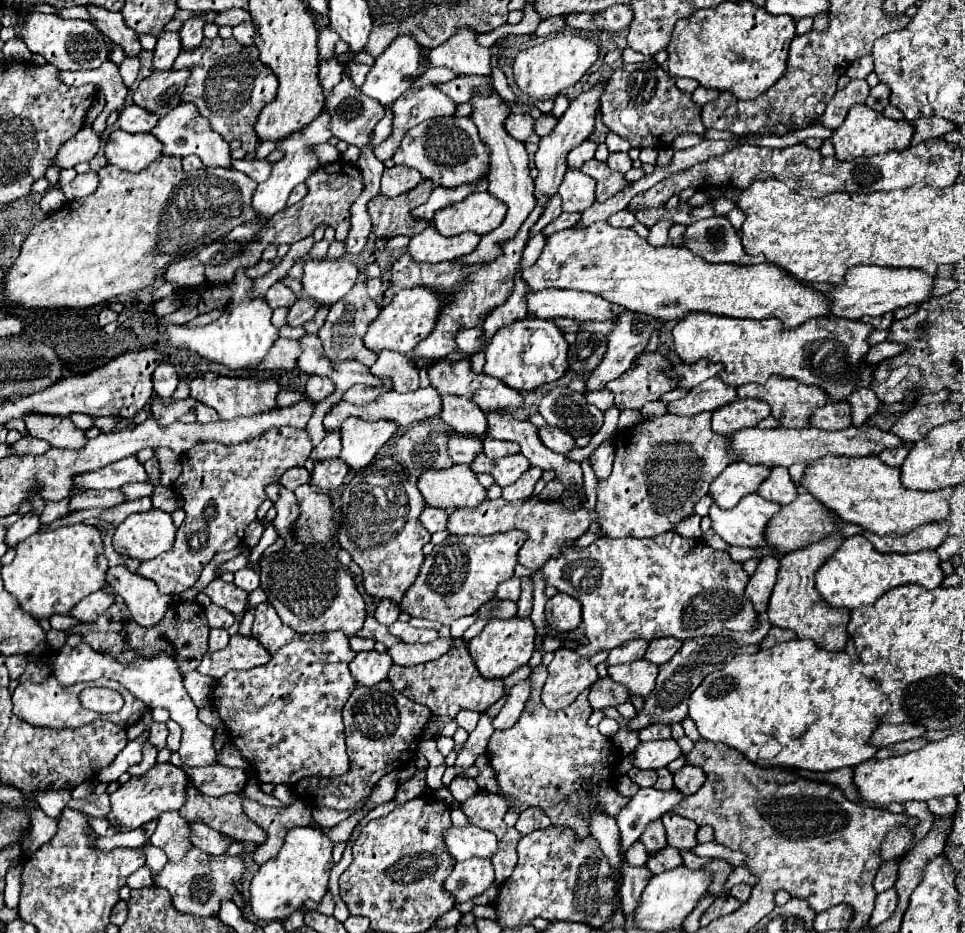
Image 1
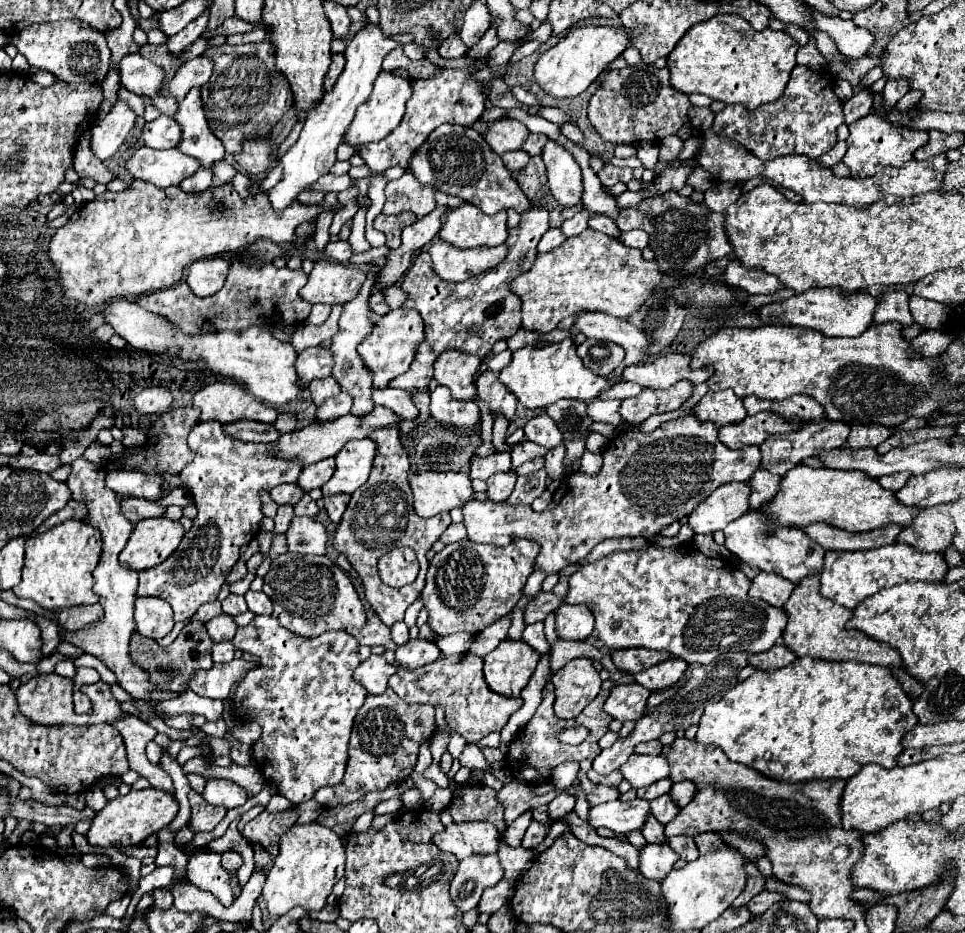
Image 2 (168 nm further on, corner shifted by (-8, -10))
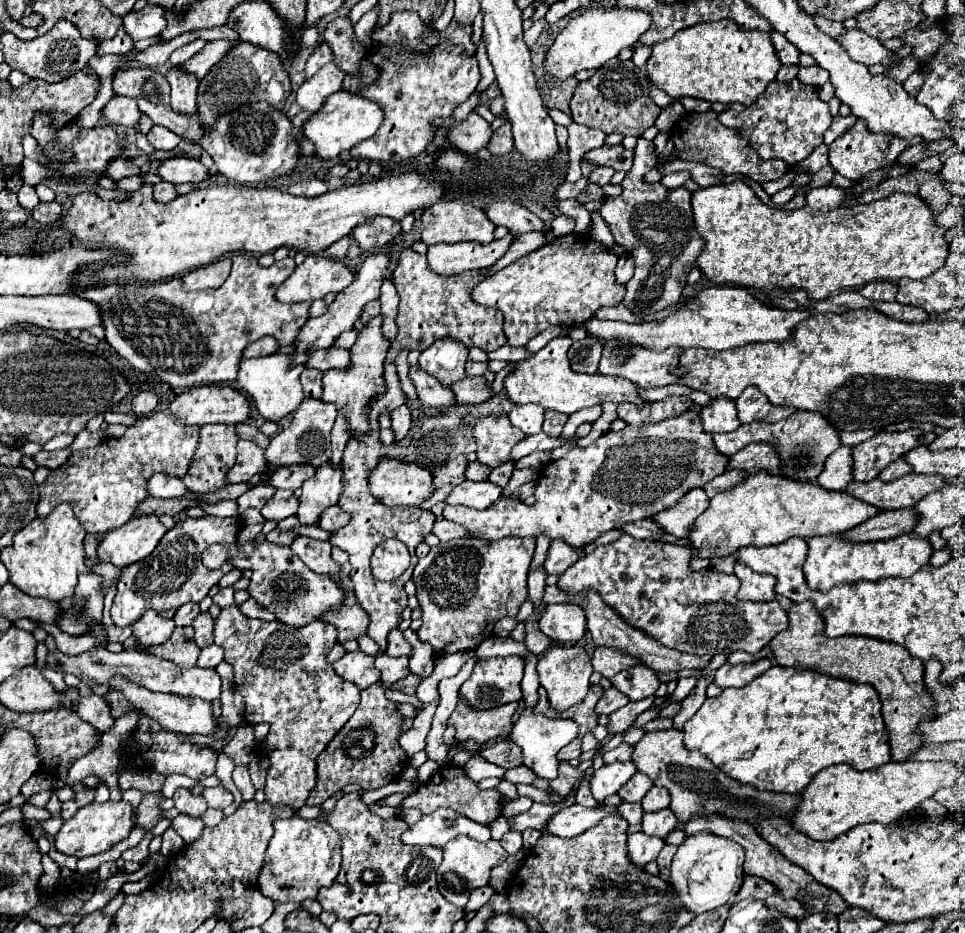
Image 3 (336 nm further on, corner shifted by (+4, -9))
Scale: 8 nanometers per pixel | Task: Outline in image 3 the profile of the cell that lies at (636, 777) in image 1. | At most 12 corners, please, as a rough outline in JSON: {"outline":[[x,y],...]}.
{"outline":[[636,772],[620,790],[624,802],[640,802],[652,788],[650,778]]}

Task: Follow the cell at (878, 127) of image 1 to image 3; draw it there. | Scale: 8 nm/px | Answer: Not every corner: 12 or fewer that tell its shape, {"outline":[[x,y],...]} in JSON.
{"outline":[[856,124],[828,146],[828,162],[860,180],[894,164],[914,140]]}

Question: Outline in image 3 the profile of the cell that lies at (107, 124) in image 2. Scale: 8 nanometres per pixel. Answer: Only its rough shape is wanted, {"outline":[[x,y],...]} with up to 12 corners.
{"outline":[[114,96],[102,110],[106,124],[136,128],[142,112],[136,100]]}

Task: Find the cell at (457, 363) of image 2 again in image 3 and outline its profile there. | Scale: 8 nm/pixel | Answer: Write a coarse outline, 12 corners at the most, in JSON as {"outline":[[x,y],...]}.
{"outline":[[442,338],[420,354],[422,370],[442,386],[466,376],[468,348]]}

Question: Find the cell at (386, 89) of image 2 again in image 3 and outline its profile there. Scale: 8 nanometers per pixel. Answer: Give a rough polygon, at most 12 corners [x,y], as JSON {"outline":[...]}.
{"outline":[[344,90],[302,126],[314,156],[338,158],[374,136],[382,108]]}

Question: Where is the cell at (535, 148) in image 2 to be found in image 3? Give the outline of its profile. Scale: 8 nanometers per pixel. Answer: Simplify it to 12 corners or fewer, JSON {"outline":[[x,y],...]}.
{"outline":[[510,124],[494,130],[486,146],[494,156],[514,150]]}

